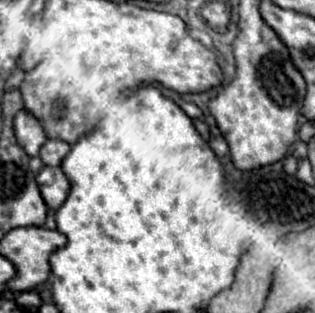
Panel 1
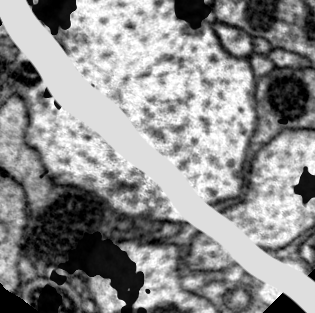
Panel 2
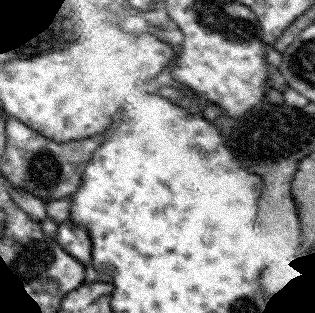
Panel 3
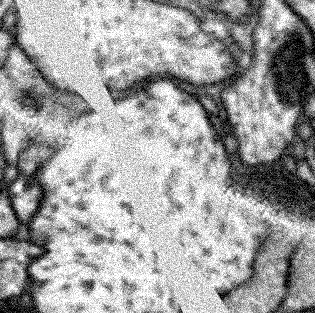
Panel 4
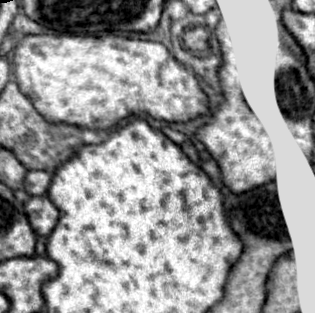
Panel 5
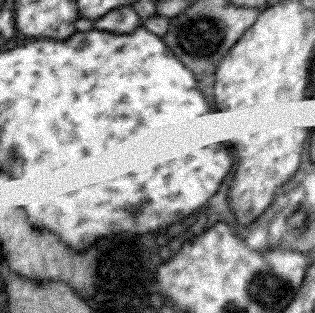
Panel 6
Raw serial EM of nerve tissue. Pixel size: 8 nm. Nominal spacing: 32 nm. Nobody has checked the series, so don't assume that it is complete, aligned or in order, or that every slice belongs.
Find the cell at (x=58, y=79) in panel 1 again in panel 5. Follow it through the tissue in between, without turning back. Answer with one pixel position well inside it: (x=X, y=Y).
(x=39, y=145)

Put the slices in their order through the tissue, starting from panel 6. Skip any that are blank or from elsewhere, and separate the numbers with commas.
6, 2, 3, 4, 1, 5

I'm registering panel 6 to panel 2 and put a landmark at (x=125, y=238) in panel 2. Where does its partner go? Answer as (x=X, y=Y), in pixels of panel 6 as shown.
(x=175, y=247)

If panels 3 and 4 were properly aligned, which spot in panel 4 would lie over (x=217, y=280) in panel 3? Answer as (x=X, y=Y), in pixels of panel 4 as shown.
(x=153, y=289)

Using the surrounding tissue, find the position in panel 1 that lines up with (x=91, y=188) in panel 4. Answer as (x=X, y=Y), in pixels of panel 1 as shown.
(x=106, y=182)

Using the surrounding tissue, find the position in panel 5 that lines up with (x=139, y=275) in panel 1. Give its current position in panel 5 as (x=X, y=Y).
(x=133, y=296)

